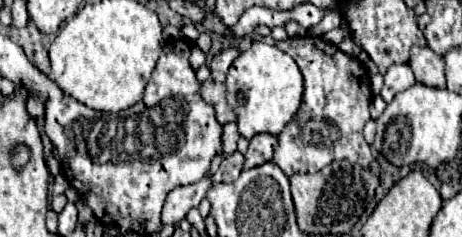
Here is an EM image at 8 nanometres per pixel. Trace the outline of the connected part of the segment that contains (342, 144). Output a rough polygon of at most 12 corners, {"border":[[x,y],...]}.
{"border":[[320,36],[276,42],[304,76],[278,134],[288,176],[368,168],[370,78]]}

